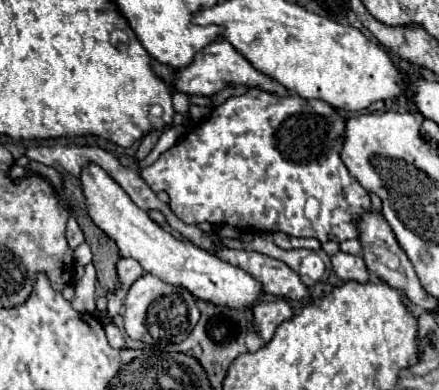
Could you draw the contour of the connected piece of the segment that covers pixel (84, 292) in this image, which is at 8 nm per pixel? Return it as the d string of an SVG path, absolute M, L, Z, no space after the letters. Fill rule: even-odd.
M87 265L83 277L75 285L75 299L71 305L81 313L95 313L95 267Z

